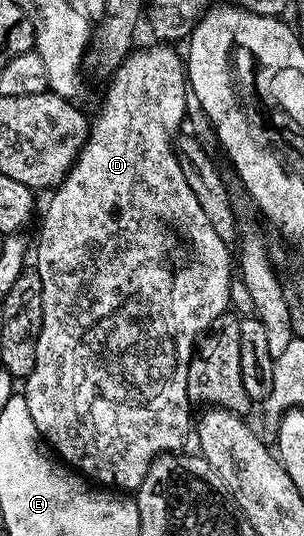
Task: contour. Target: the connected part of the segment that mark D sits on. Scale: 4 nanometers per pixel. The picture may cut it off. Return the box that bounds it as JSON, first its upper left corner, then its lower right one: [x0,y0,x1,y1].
[23,44,235,492]

